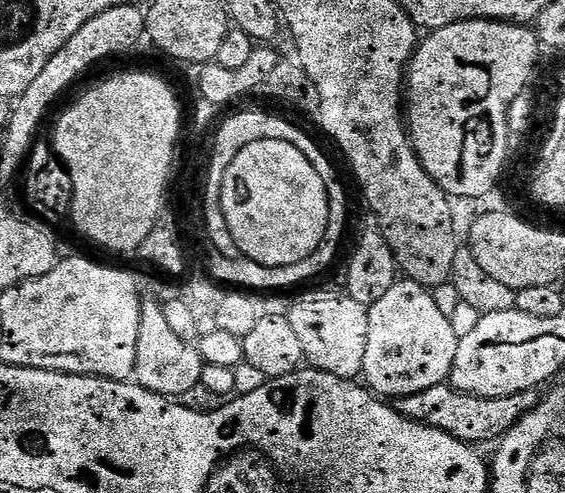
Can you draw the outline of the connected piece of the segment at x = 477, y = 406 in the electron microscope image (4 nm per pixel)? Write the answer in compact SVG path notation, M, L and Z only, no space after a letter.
M443 383L421 394L398 398L393 407L403 416L407 416L419 423L428 424L433 428L441 429L453 437L470 444L482 444L487 440L498 441L516 427L533 402L530 393L521 392L514 397L499 399L484 399L462 390L454 390L450 383Z

